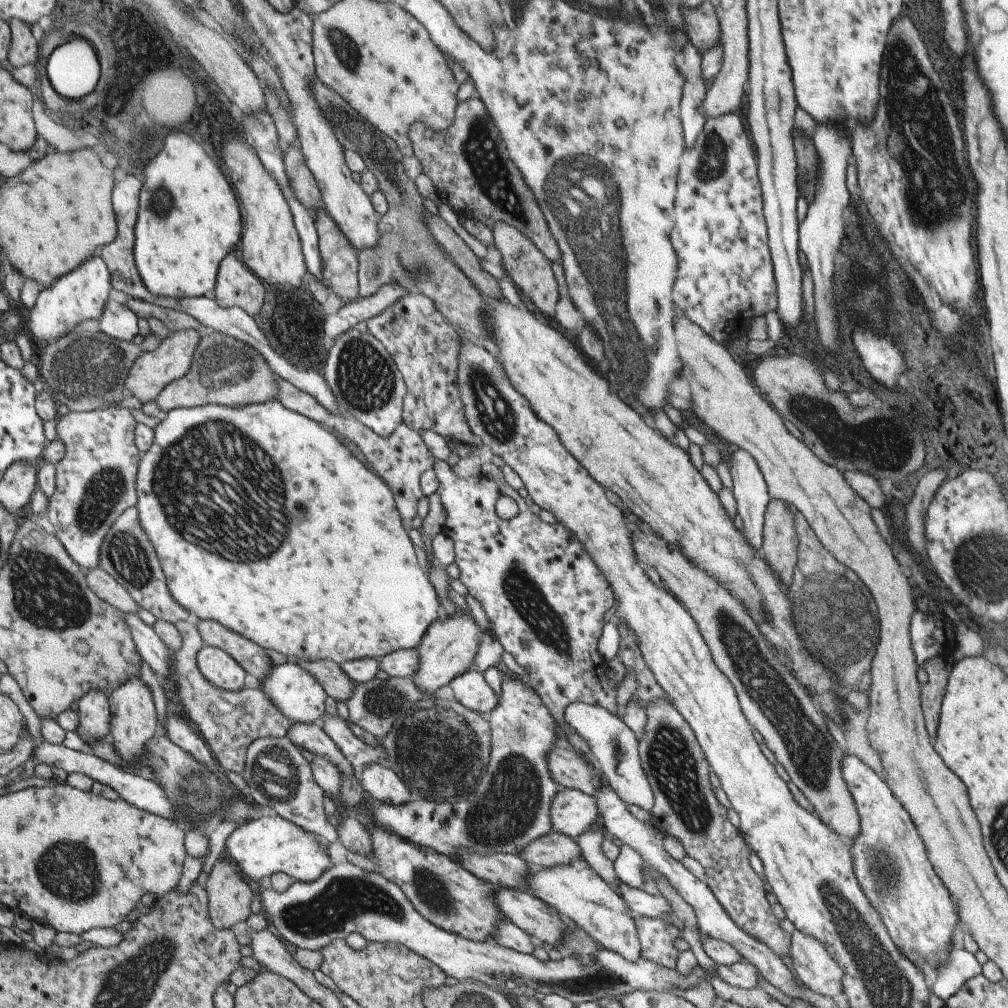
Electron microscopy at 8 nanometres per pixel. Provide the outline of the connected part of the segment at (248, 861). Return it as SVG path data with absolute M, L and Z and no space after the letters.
M269 811L259 812L257 817L233 830L224 841L222 856L225 856L226 859L235 864L245 878L261 882L264 882L273 873L283 873L297 882L313 882L327 870L327 864L329 863L327 848L317 835L307 832L307 830L302 830L299 826L289 822L289 820L285 820Z

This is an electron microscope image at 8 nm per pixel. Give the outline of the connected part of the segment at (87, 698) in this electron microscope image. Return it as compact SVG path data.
M89 690L77 701L77 728L75 733L85 747L101 738L109 737L110 709L103 690Z

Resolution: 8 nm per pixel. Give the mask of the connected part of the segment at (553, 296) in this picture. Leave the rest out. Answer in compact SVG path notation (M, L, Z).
M501 221L491 228L492 243L502 256L502 268L508 281L517 289L517 292L528 304L532 305L540 317L545 315L553 317L555 302L558 298L558 286L551 263L539 252L539 249L516 228Z

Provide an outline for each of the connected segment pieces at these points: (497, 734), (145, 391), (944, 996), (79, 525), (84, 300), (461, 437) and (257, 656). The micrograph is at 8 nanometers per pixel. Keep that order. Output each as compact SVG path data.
M509 671L507 672L507 676L501 675L500 677L501 686L498 694L497 706L495 706L495 708L493 708L493 710L489 713L488 724L490 728L490 753L488 756L487 768L474 790L469 792L467 796L461 796L457 799L453 799L452 801L427 802L427 800L417 799L412 801L410 800L407 804L399 806L383 804L381 802L377 802L377 800L371 799L371 802L367 804L367 810L369 810L369 816L371 816L371 820L373 820L373 824L375 824L375 826L383 828L383 830L385 830L385 832L389 832L389 834L399 836L401 840L409 840L411 844L423 846L423 848L433 850L433 852L437 852L437 854L443 854L443 856L447 856L447 858L452 858L454 860L457 859L457 854L463 854L463 852L475 852L475 854L486 855L497 853L519 855L522 854L525 846L527 846L531 840L541 838L541 836L545 836L545 834L552 832L551 824L549 822L549 806L551 806L551 798L553 798L553 796L555 796L561 788L550 778L545 756L547 756L547 752L549 752L551 748L555 748L559 743L557 732L555 732L556 723L553 721L553 718L551 714L549 714L549 710L547 710L545 704L541 702L541 698L537 696L535 691L529 688L525 679L522 679L522 677L509 678Z
M181 330L181 332L170 332L161 339L159 346L156 346L151 352L141 352L127 373L124 385L127 389L127 395L133 396L141 404L154 400L159 396L170 382L177 380L188 371L189 363L197 343L199 342L200 332L195 330Z
M964 948L953 949L945 958L945 962L935 970L935 980L931 984L931 992L945 1002L967 980L981 975L981 967L972 953Z
M119 406L92 411L70 411L58 416L53 423L53 433L63 442L63 458L54 464L54 490L49 496L46 515L53 526L53 534L66 550L69 558L83 570L98 567L99 547L107 530L124 510L135 506L135 476L140 452L133 444L135 420L131 411Z
M96 253L75 270L57 278L51 286L37 293L35 304L29 309L29 314L27 313L29 332L40 345L47 345L71 332L79 322L99 318L111 287L109 270Z
M423 294L399 297L383 312L368 318L365 326L367 332L385 347L403 378L402 422L415 432L432 430L445 441L451 438L457 446L468 445L472 432L465 422L455 384L461 333L441 316L433 301Z
M194 620L197 632L201 640L207 646L223 650L227 656L231 656L241 668L251 674L256 680L261 682L267 672L271 670L271 661L265 653L265 649L257 646L248 638L227 630L213 620Z

